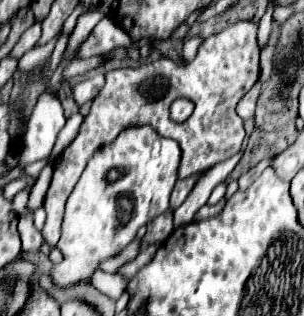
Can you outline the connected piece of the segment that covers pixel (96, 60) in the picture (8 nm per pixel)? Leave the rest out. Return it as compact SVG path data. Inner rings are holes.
M104 55L91 57L88 59L75 59L67 68L65 68L62 76L62 80L69 80L73 76L82 75L88 71L93 70L93 68L100 66L105 58Z

